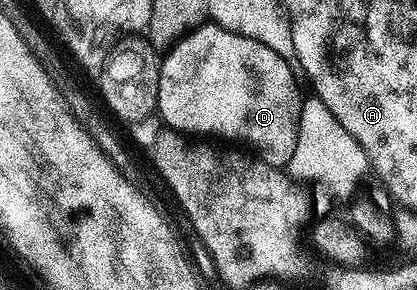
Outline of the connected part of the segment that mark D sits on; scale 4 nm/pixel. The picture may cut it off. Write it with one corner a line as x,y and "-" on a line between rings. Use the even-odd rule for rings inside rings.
211,21
167,48
165,59
159,60
160,80
156,110
165,128
183,133
188,137
217,135
220,139
237,139
257,147
265,163
287,165
294,157
294,145
298,145
300,104
302,94
296,84
293,67
274,49
253,39
242,37

